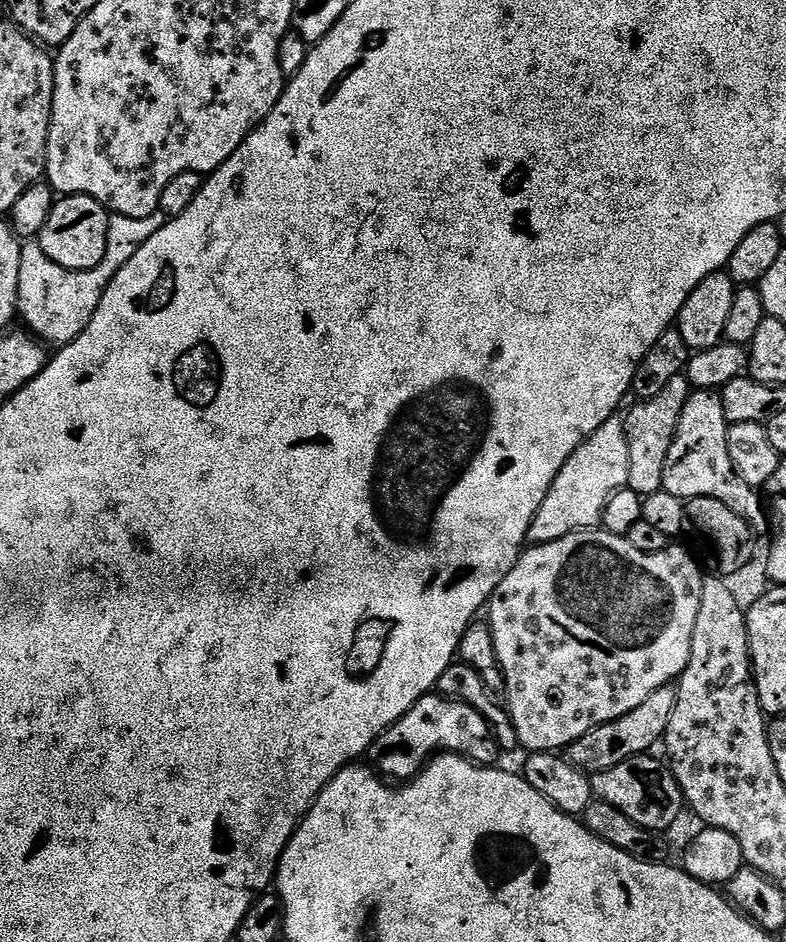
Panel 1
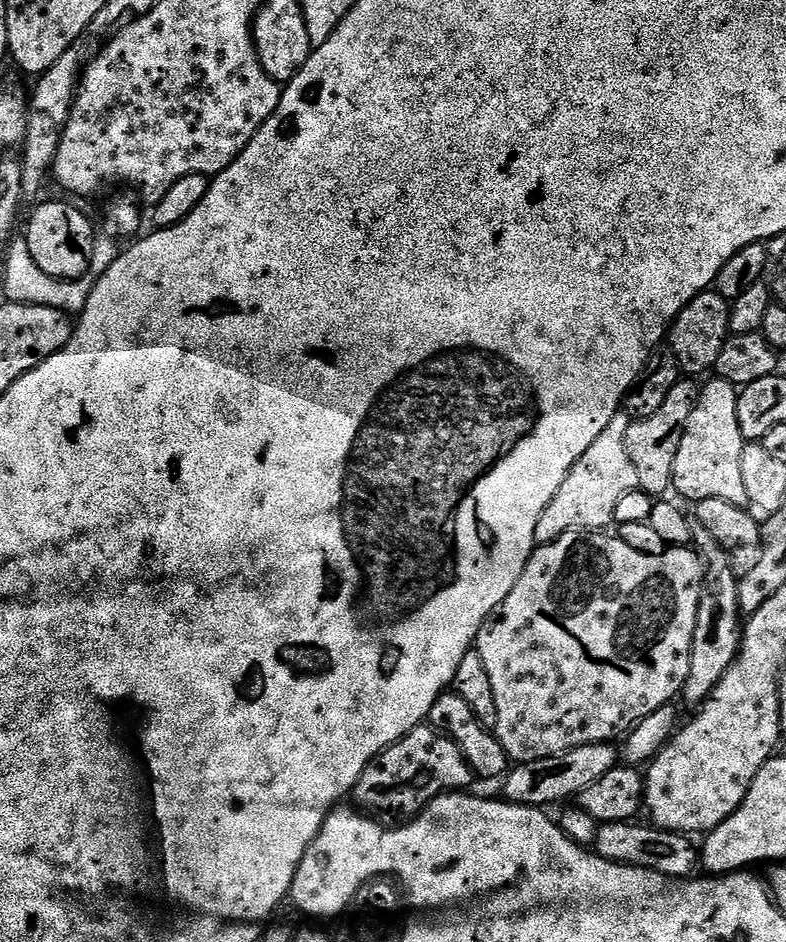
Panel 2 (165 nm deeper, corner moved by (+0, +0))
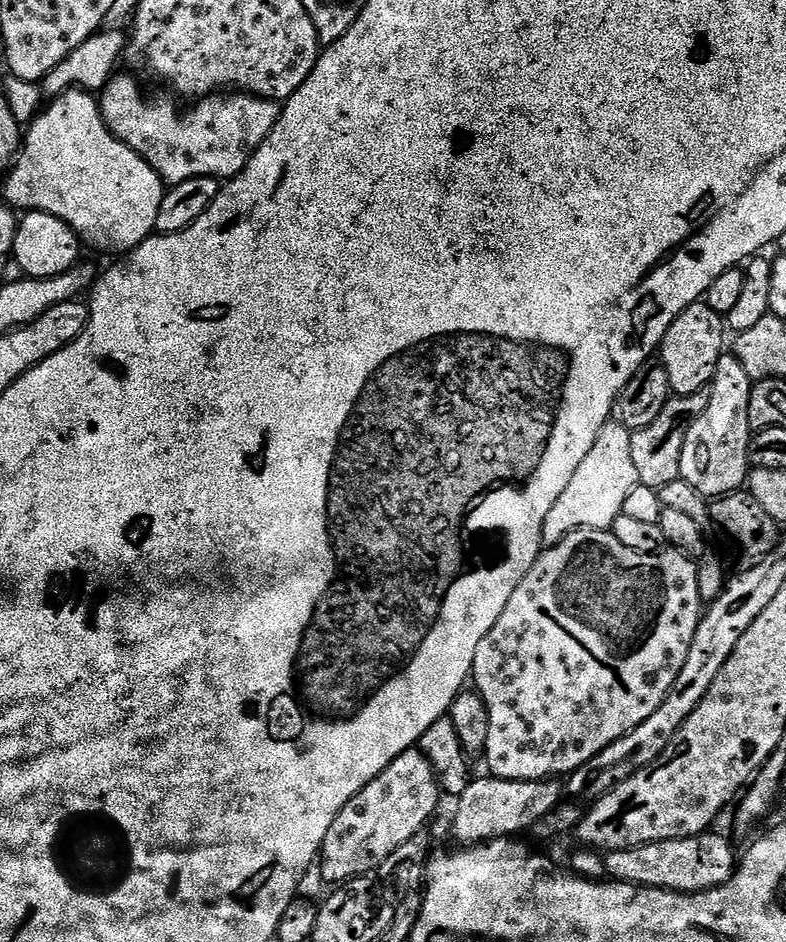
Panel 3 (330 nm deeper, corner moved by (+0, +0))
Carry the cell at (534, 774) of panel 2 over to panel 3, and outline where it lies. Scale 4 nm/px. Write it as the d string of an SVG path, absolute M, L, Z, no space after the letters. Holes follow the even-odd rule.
M556 778L551 780L487 779L469 779L466 794L462 794L455 801L456 813L452 816L452 832L456 835L457 845L471 846L489 840L519 837L532 829L534 822L538 822L538 818L550 814L554 806L562 803L562 784Z

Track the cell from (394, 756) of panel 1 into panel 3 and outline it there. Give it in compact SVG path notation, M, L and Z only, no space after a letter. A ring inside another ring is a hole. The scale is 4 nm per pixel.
M419 747L408 748L398 754L398 758L394 758L394 762L390 762L390 766L386 766L386 770L378 774L378 778L370 781L362 791L354 794L354 798L350 798L350 802L346 802L346 806L342 806L338 818L334 818L330 830L326 830L322 859L318 864L325 882L332 884L328 886L339 886L358 876L375 873L400 846L429 827L428 819L435 814L440 800L442 801L440 783L426 754L422 754Z

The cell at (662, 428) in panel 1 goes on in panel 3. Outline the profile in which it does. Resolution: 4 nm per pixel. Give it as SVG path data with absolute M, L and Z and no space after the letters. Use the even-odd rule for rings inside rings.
M707 391L695 392L690 396L673 395L666 402L662 414L658 414L658 418L650 422L650 426L632 434L630 455L634 457L634 470L638 470L641 485L659 490L680 479L682 446L686 446L686 434L690 434L690 426L694 426L694 422L702 418L702 414L706 414L706 406L710 406Z

